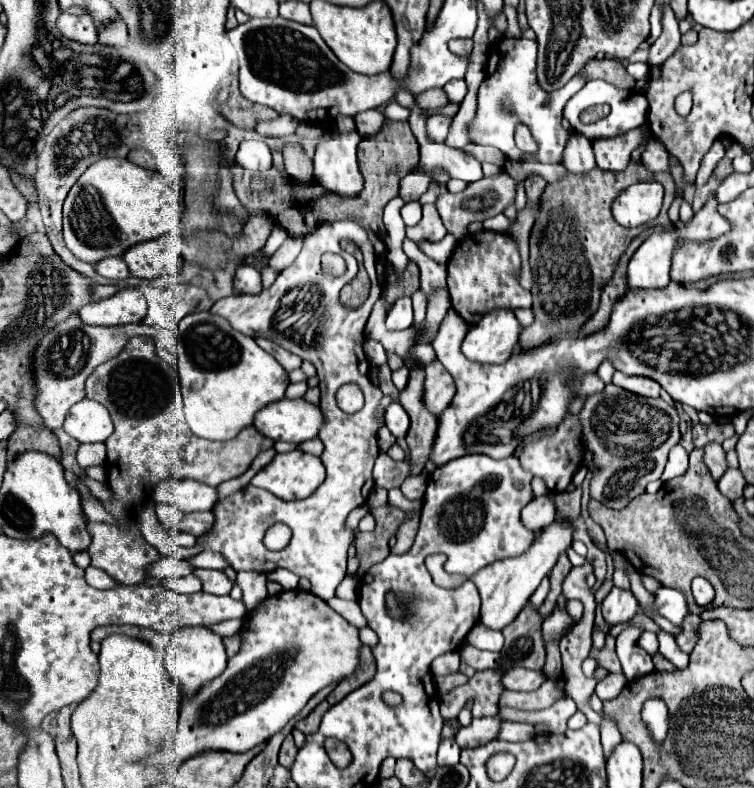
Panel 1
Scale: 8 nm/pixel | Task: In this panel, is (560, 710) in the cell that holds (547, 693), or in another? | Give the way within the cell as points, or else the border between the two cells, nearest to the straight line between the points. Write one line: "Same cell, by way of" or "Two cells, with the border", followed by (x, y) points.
Two cells, with the border (499, 709), (508, 707), (523, 711), (543, 710), (550, 708), (556, 700), (565, 698), (565, 695)

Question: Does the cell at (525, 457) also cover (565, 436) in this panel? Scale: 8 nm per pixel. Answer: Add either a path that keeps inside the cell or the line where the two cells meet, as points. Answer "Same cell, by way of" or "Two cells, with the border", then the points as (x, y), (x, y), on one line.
Same cell, by way of (544, 442)

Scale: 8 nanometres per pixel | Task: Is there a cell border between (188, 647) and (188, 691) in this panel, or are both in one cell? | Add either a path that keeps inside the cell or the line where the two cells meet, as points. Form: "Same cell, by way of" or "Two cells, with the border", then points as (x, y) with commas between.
Same cell, by way of (186, 680)

